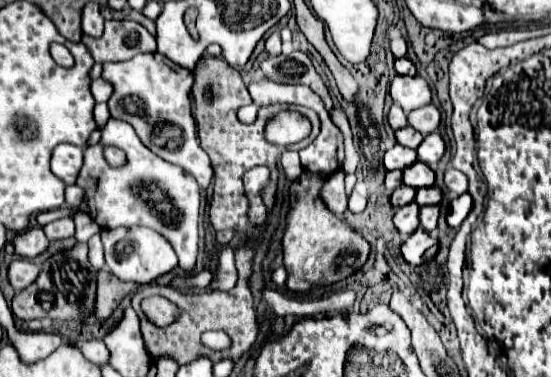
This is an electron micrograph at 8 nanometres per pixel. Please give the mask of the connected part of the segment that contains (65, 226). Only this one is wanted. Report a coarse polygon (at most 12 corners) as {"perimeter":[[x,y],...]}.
{"perimeter":[[59,219],[45,225],[49,241],[75,235],[73,219]]}

